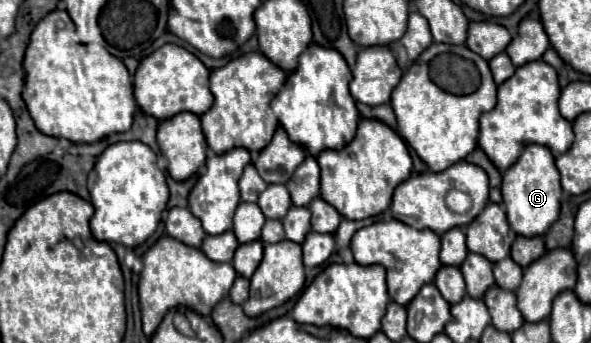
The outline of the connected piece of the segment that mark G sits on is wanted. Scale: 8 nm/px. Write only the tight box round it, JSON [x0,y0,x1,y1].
[501,144,563,236]

